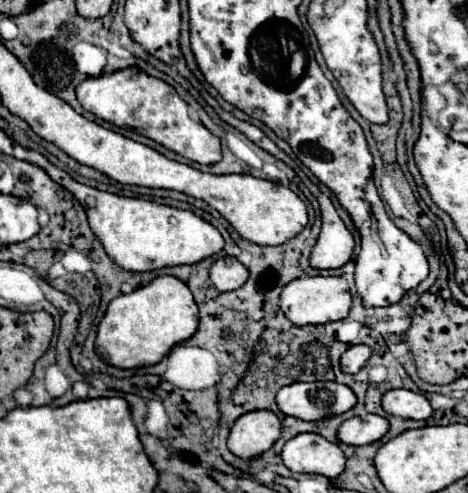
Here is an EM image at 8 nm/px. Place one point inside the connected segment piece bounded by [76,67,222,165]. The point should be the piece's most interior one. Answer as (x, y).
(128, 97)

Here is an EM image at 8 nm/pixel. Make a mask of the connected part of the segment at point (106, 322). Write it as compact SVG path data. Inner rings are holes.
M162 275L146 287L118 295L110 301L106 315L98 325L96 353L110 365L122 369L146 367L158 363L176 343L194 335L198 327L198 305L186 283L174 275Z

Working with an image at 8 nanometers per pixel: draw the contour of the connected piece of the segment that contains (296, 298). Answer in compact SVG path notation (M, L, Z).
M302 275L290 281L280 295L280 309L294 325L318 325L318 323L332 323L348 317L352 307L352 297L348 291L348 283L342 277L310 277Z

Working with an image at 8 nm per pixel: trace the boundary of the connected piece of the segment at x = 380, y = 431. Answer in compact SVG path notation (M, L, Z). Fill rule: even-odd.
M364 415L352 417L338 427L338 439L346 445L368 445L380 441L386 431L390 431L390 423L386 417L380 415Z

